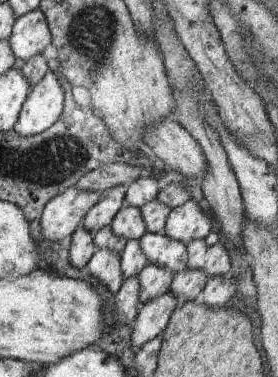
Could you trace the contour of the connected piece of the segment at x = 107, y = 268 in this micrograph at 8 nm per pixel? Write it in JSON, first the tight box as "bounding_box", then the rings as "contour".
{"bounding_box":[85,248,124,294],"contour":[[[106,248],[97,249],[85,267],[90,272],[90,276],[100,280],[112,294],[116,294],[120,290],[124,278],[122,270],[120,270],[118,253],[106,250]]]}

